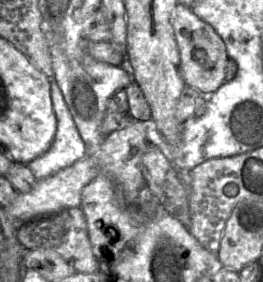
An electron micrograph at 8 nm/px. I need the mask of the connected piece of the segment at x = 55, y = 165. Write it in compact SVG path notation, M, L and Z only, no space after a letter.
M50 77L50 79L51 99L57 120L57 129L50 148L27 164L38 180L57 173L87 154L87 147L78 132L62 91L55 77Z

